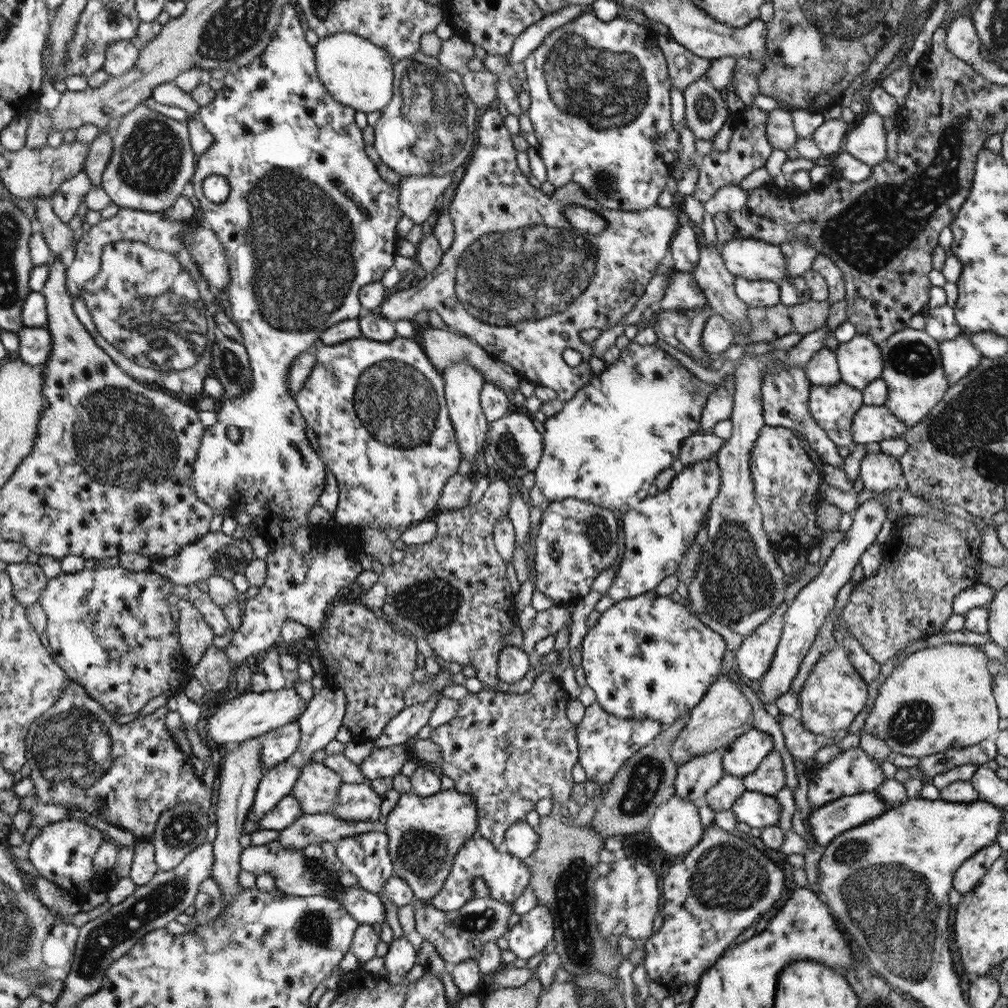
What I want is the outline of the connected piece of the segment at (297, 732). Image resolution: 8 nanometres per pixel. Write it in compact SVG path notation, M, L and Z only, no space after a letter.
M297 722L283 727L272 729L264 735L264 745L261 754L268 769L277 764L284 763L299 750L302 729Z

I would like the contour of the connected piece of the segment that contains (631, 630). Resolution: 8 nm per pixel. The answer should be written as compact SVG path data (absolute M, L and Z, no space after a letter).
M655 590L615 602L601 613L594 627L588 628L580 646L587 685L594 690L596 701L606 712L622 719L654 719L664 726L690 716L708 687L718 678L727 650L724 638L693 611L669 596L660 596Z

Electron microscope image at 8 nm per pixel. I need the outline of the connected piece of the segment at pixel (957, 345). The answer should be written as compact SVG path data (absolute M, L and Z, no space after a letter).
M964 334L939 343L939 350L949 388L978 366L982 359L980 352L972 346L970 338Z

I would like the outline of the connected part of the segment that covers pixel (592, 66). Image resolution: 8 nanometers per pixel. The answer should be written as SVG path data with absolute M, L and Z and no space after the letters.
M582 13L572 21L564 24L563 27L555 29L548 34L542 43L530 56L525 58L522 65L525 67L527 81L525 88L530 94L530 107L528 116L532 122L537 139L537 150L542 158L548 176L548 182L552 183L556 189L566 184L578 184L583 190L598 201L600 205L608 209L622 209L626 212L636 212L650 208L657 204L658 197L663 189L667 189L668 177L672 174L673 168L678 158L679 126L674 126L670 114L670 79L666 57L661 52L656 40L655 33L644 25L626 21L622 17L615 17L610 21L602 21L596 17L595 13Z

